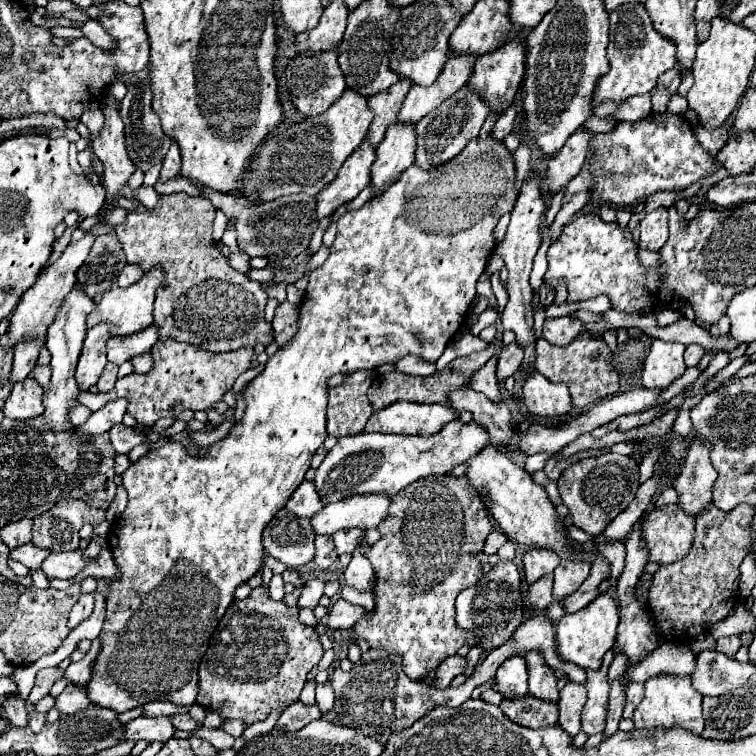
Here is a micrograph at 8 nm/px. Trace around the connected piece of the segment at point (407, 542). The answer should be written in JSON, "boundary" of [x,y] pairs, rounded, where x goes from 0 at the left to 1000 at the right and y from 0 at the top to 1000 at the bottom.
{"boundary":[[[571,628],[548,636],[516,663],[513,684],[500,694],[503,713],[489,724],[484,737],[495,750],[495,790],[497,800],[460,832],[463,848],[481,845],[489,858],[508,858],[532,869],[532,882],[548,901],[561,898],[590,869],[606,864],[611,853],[630,853],[630,837],[614,837],[601,819],[601,792],[608,782],[630,774],[638,763],[632,731],[640,726],[640,716],[651,702],[651,689],[640,673],[630,647],[619,631]]]}

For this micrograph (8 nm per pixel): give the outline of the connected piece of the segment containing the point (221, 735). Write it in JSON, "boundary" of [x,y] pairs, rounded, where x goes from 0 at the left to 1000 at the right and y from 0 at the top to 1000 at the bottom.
{"boundary":[[[265,959],[259,967],[233,967],[230,975],[265,975],[265,978],[278,980],[288,993],[304,991],[307,983],[310,983],[310,975],[302,972],[299,967],[294,967],[294,964],[278,964],[278,962],[270,962],[270,959]]]}

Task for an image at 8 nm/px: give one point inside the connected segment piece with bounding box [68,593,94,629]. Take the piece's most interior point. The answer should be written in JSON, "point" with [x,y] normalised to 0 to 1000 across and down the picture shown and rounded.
{"point":[106,808]}

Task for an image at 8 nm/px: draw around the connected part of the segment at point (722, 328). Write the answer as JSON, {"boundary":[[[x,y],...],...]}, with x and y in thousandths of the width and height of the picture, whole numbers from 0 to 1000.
{"boundary":[[[955,419],[955,422],[947,425],[944,430],[939,430],[937,438],[942,440],[942,446],[963,446],[963,438],[966,438],[966,422],[963,422],[963,419]]]}

